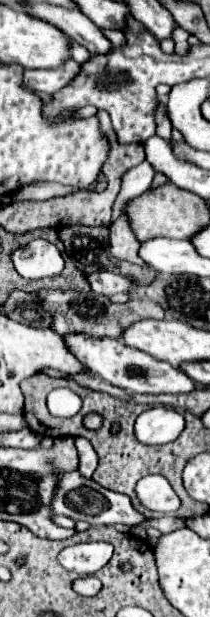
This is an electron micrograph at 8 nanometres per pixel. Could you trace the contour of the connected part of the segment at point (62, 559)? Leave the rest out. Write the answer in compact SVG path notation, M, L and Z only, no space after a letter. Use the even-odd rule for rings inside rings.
M106 542L92 545L74 545L64 548L57 556L59 563L68 571L80 576L90 576L106 566L112 558L114 547Z

